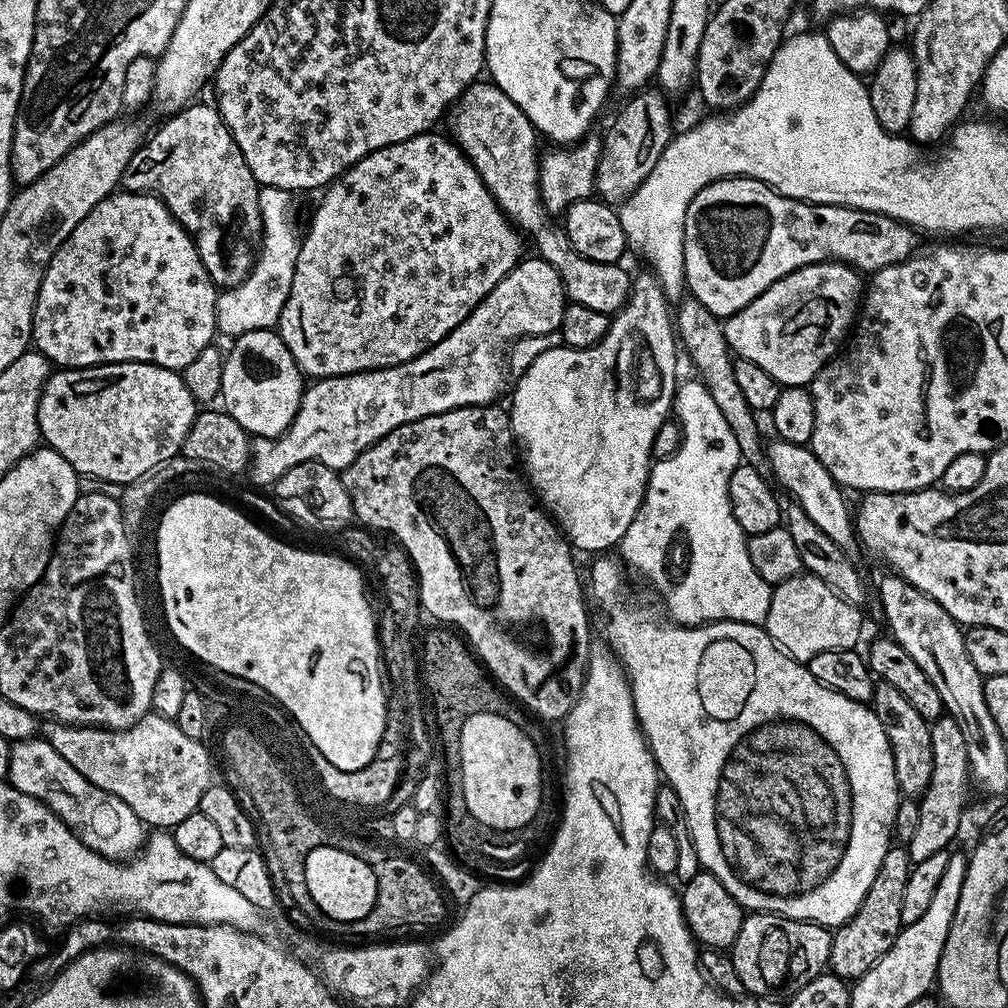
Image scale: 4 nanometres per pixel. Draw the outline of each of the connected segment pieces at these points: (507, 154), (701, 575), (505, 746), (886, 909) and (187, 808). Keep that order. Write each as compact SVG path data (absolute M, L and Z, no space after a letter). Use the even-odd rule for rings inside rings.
M491 82L469 85L455 101L451 112L451 135L455 143L460 145L460 151L476 167L486 190L490 190L494 202L512 227L527 239L529 236L536 247L535 255L558 270L569 301L590 306L590 310L599 312L619 312L632 293L633 277L628 276L625 265L594 262L578 254L568 241L563 227L559 223L548 224L550 214L540 196L540 156L536 152L538 133L530 118L526 118L515 102Z
M699 378L691 379L686 381L685 384L684 381L677 383L676 386L674 420L675 423L680 425L680 445L678 450L674 454L667 456L666 459L656 460L653 463L648 474L648 488L644 491L644 501L640 503L640 509L634 518L634 522L630 522L626 534L620 540L618 556L629 569L632 567L634 571L641 572L656 587L657 594L664 599L664 608L668 611L666 616L669 621L685 626L711 624L714 620L733 620L743 624L763 625L768 619L773 585L767 584L762 578L762 574L758 574L758 570L754 570L754 562L750 562L750 554L748 553L748 537L745 536L742 526L738 526L738 522L730 510L730 498L728 497L730 474L734 474L736 467L742 463L740 451L738 450L738 438L734 438L734 430L730 430L730 426L726 423L726 418L722 418L722 410L718 410L718 406L714 403L714 398L710 398L710 390L706 390L706 386Z
M476 712L464 720L464 725L460 731L460 785L466 798L466 806L470 810L470 814L474 818L478 818L478 822L503 832L512 832L516 828L533 823L537 819L536 811L540 808L540 752L536 749L535 742L520 727L521 725L517 721L507 720L504 716L499 716L493 712Z
M888 847L882 866L878 866L878 874L874 874L874 882L870 882L870 890L866 890L866 898L862 898L855 914L832 932L828 959L831 975L845 982L855 982L872 969L886 950L890 950L902 927L902 893L906 891L911 864L907 847Z
M149 711L147 716L141 718L134 726L129 728L81 728L78 724L61 724L59 722L48 722L42 728L43 739L50 742L50 746L54 746L54 750L58 750L58 754L62 754L62 758L66 758L66 762L70 762L70 766L74 766L74 770L78 770L78 774L82 774L82 778L86 778L94 786L98 786L104 792L114 794L118 798L122 798L122 802L126 802L126 806L130 806L130 810L134 810L134 814L138 814L141 822L152 830L170 830L174 826L178 826L178 822L182 822L182 818L190 818L190 814L198 811L202 802L202 794L208 789L209 784L213 783L212 776L212 760L208 757L208 752L203 747L201 741L194 738L186 738L186 734L182 734L182 730L176 724L175 720L167 720L165 716L159 716L154 711Z

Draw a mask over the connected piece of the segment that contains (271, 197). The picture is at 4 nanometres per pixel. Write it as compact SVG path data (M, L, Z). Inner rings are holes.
M261 187L258 251L252 269L240 285L221 291L216 298L216 331L221 337L235 338L250 330L275 329L279 325L282 306L290 294L290 282L294 282L294 266L300 249L298 228L296 232L292 221L292 200L293 193Z

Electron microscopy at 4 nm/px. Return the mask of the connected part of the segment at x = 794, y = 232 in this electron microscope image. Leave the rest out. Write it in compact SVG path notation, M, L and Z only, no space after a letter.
M747 176L708 184L684 213L684 283L691 299L721 318L750 306L774 282L799 268L839 262L871 274L917 251L918 232L908 224L877 212L791 200Z

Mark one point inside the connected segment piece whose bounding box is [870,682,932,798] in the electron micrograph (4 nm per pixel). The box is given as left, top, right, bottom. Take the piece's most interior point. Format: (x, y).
(908, 733)

